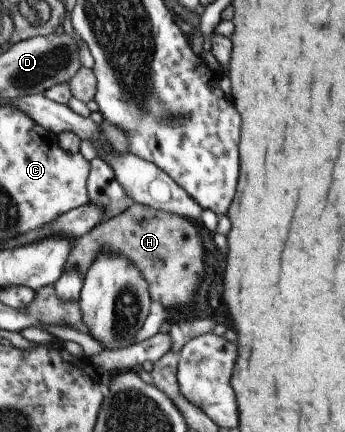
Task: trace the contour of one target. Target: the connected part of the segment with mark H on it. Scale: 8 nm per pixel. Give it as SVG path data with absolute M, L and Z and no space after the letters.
M132 204L126 210L107 218L91 228L86 234L74 239L71 251L65 260L64 270L75 268L81 276L86 274L89 264L99 252L115 252L123 254L146 279L148 294L152 300L157 300L164 308L181 305L191 299L197 285L203 277L203 249L197 234L197 229L190 220L163 210L156 210L139 204Z

